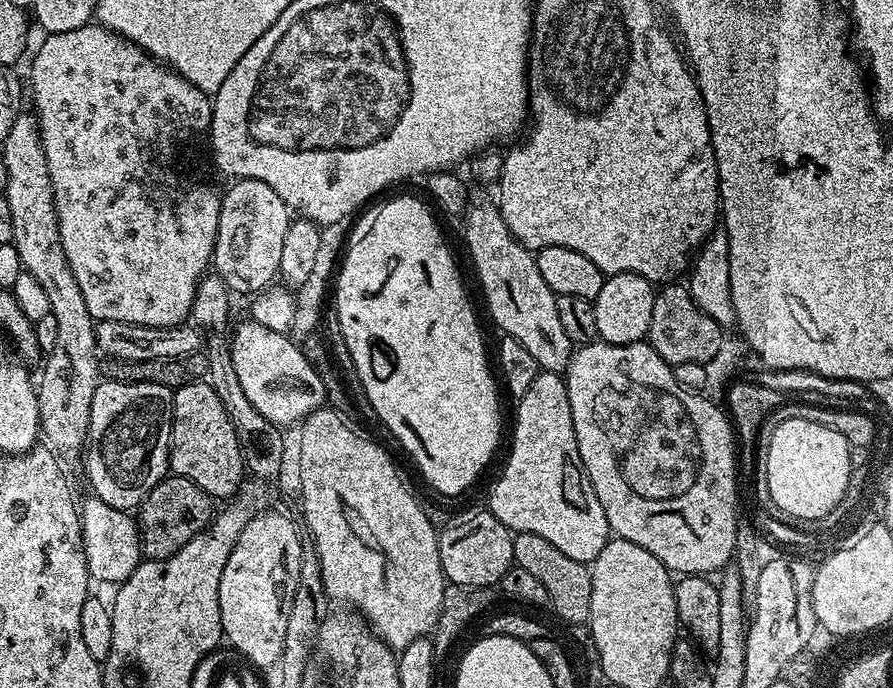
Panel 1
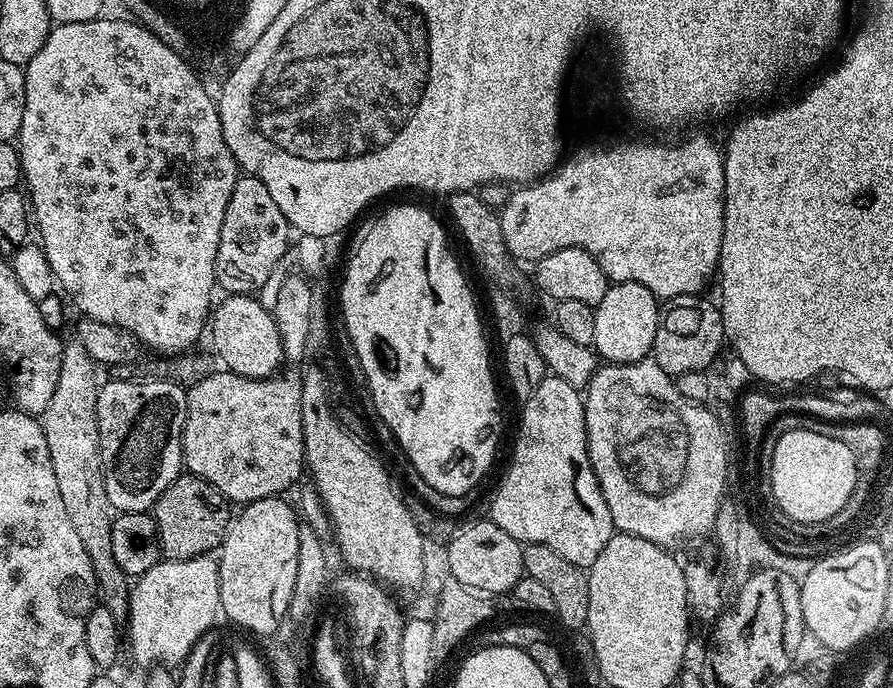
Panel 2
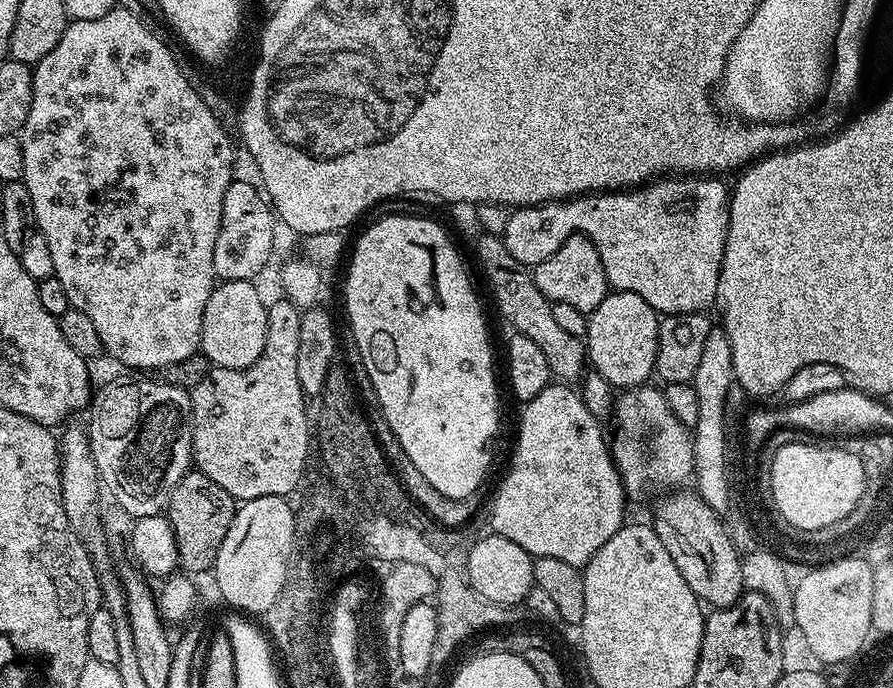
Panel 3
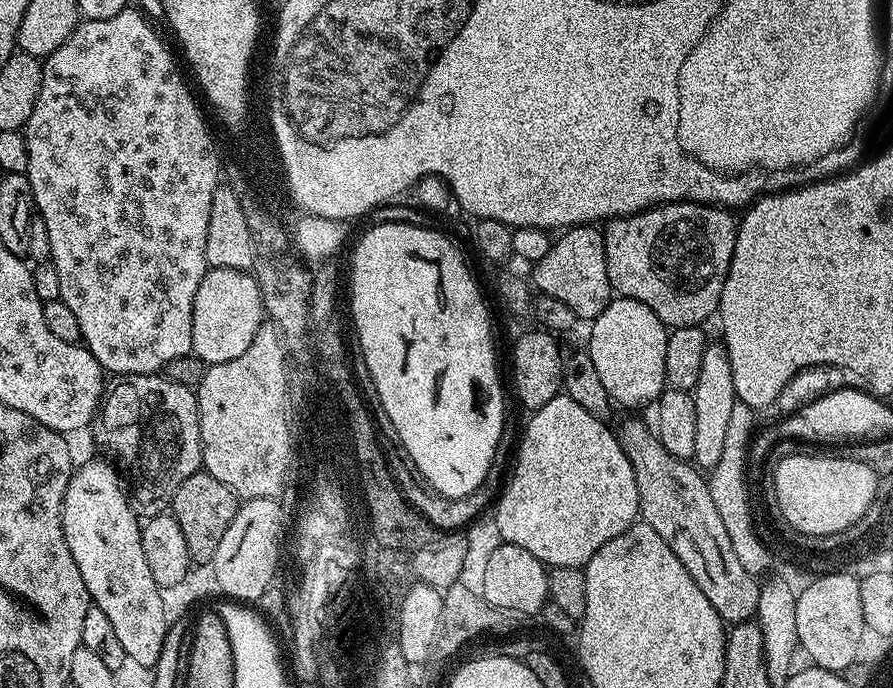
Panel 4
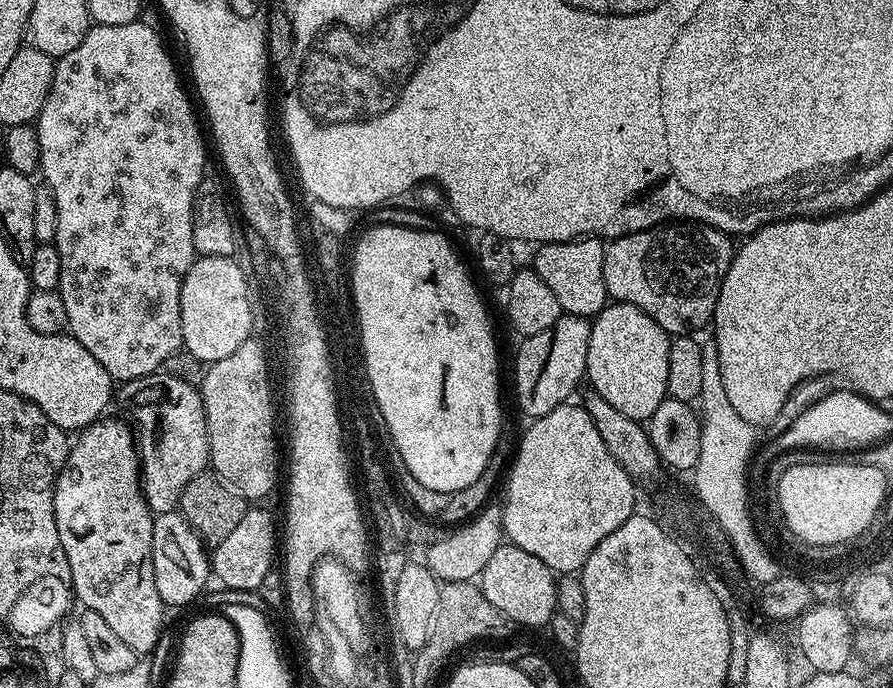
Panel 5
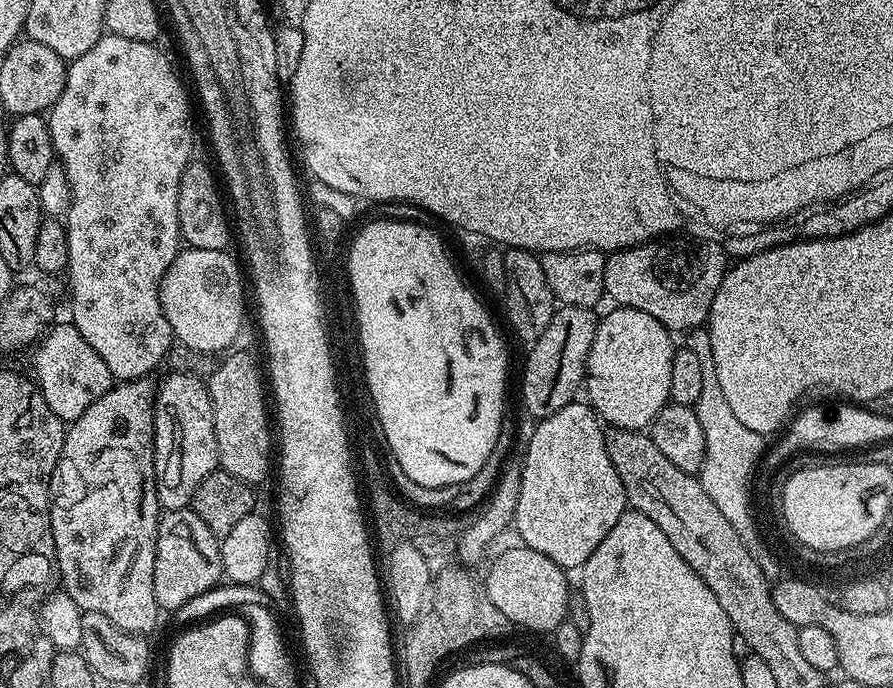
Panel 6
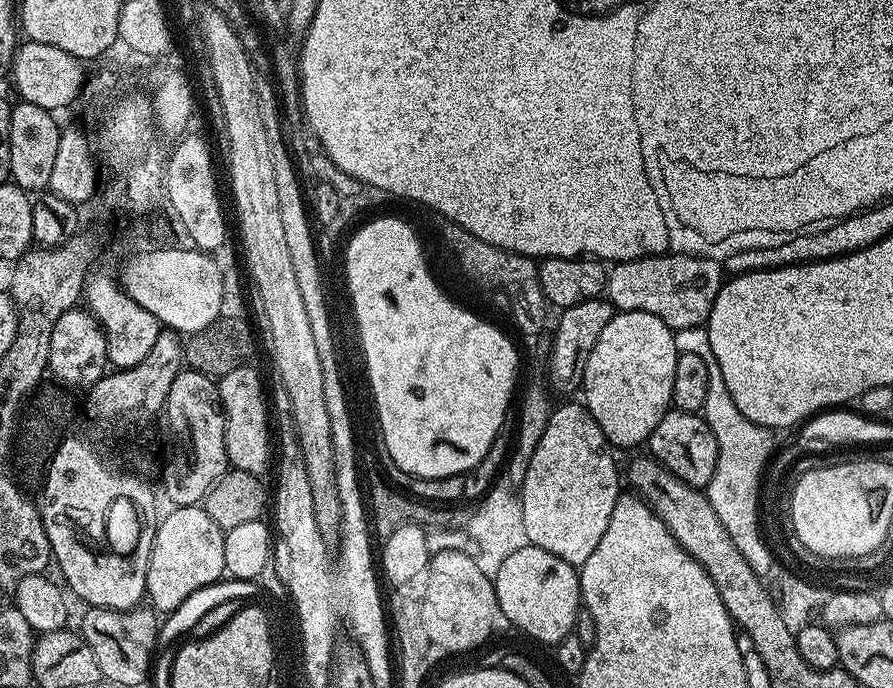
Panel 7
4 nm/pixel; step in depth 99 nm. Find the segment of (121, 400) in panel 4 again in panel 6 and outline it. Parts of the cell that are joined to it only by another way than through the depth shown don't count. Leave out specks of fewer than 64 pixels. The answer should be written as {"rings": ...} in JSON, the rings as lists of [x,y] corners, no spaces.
{"rings":[[[169,371],[168,377],[158,384],[158,407],[156,413],[156,497],[164,512],[173,512],[179,508],[187,508],[194,498],[194,490],[207,476],[220,468],[218,454],[218,438],[214,434],[214,414],[212,399],[208,393],[207,383],[201,377],[187,376]]]}

